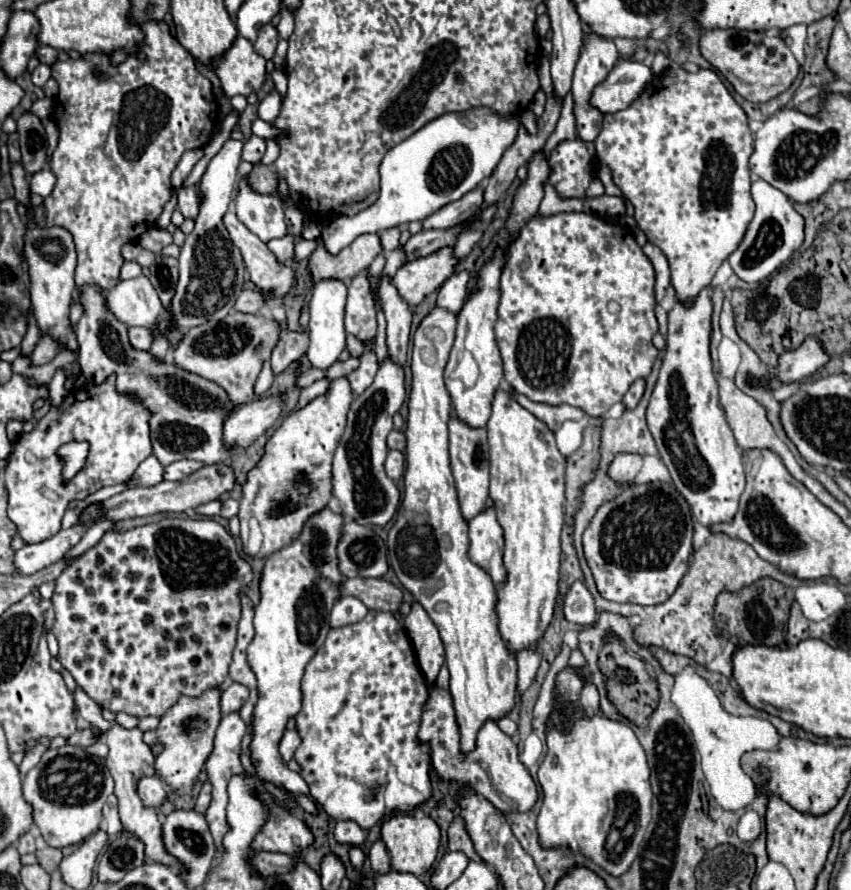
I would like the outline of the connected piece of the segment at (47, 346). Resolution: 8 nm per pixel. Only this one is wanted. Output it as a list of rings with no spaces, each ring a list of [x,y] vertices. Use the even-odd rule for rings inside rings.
[[[42,336],[40,342],[38,342],[38,346],[36,346],[36,350],[34,350],[32,356],[30,356],[30,362],[32,362],[32,366],[46,364],[46,362],[50,362],[60,350],[62,350],[62,346],[60,346],[58,342],[54,342],[50,336]]]

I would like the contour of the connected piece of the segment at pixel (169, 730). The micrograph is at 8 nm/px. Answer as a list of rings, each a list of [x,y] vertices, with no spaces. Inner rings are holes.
[[[218,686],[218,688],[208,688],[206,692],[202,692],[202,696],[196,696],[196,698],[180,696],[178,704],[174,704],[174,708],[170,708],[170,712],[166,712],[166,716],[160,718],[158,728],[152,732],[144,732],[144,742],[148,746],[162,744],[162,752],[154,758],[156,776],[162,782],[166,782],[176,794],[192,792],[202,766],[212,752],[214,734],[222,720],[220,694],[222,694],[222,688]]]

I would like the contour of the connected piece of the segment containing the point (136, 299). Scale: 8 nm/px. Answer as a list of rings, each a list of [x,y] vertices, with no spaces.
[[[142,274],[132,280],[120,280],[106,294],[106,308],[120,320],[130,326],[152,326],[162,314],[162,302],[154,292],[150,280]]]

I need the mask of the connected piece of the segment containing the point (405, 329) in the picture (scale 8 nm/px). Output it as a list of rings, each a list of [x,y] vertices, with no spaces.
[[[382,278],[380,282],[380,304],[384,308],[384,316],[388,322],[386,346],[390,360],[394,360],[398,366],[404,366],[412,316],[408,304],[398,296],[396,288],[390,282],[392,282],[390,278]]]

